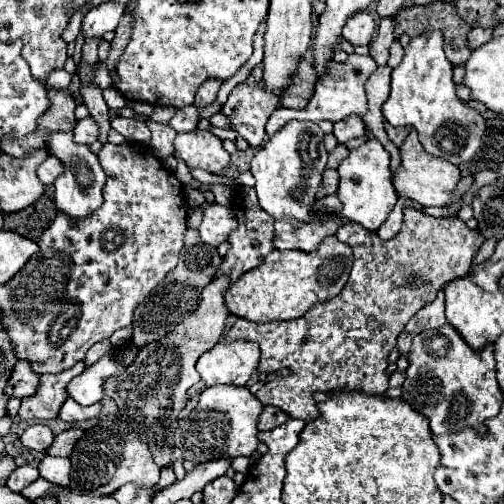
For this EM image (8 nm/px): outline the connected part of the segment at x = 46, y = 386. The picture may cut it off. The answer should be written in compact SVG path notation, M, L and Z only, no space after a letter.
M77 363L73 369L57 373L57 375L41 375L37 393L21 399L19 417L21 419L57 419L61 405L65 403L65 387L67 383L81 375L85 363Z

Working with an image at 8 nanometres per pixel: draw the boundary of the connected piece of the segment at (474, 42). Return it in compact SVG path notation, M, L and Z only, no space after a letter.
M471 29L469 35L467 35L467 45L469 49L477 49L481 47L483 43L487 43L491 39L491 29Z

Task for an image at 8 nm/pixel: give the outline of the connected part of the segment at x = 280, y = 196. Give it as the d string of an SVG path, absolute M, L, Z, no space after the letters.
M289 121L281 131L277 131L269 143L259 147L251 161L251 173L257 179L255 191L259 205L273 219L293 217L309 223L311 207L315 203L315 193L321 183L321 175L327 165L327 149L323 147L323 131L311 121Z

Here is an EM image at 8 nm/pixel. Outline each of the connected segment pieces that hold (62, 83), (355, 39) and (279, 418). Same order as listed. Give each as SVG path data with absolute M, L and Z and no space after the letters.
M57 69L57 71L53 71L53 73L49 75L47 83L49 83L49 87L57 87L57 89L69 89L71 79L73 79L73 77L71 77L67 71Z
M361 11L361 15L353 15L353 19L345 23L343 39L349 41L351 45L367 45L371 43L373 33L375 33L375 19L367 11Z
M267 405L267 407L263 407L263 411L259 415L257 427L259 427L259 431L271 431L273 427L277 427L277 425L281 425L285 421L287 421L287 415L281 409Z

